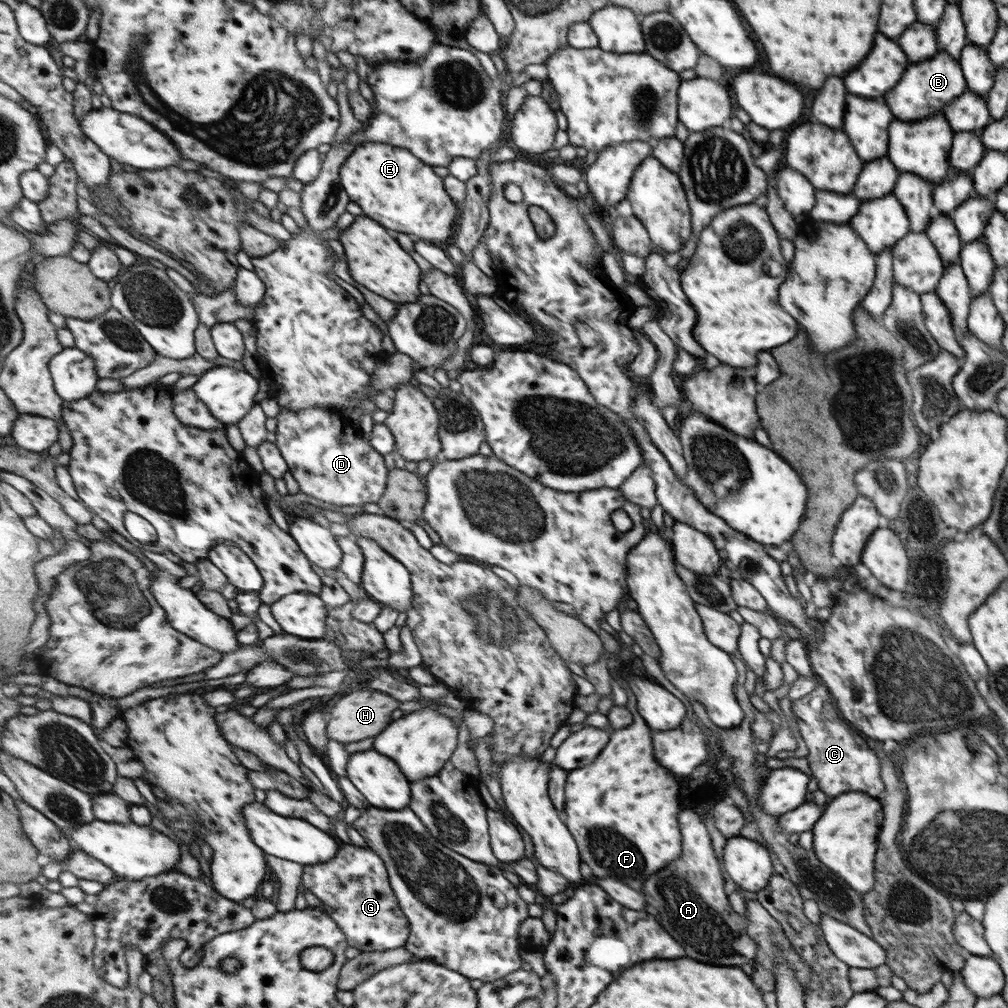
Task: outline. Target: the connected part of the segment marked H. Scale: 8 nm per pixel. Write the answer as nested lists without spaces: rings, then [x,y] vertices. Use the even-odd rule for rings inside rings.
[[[363,690],[363,692],[353,692],[349,696],[345,696],[343,700],[339,700],[331,712],[331,720],[329,720],[329,734],[333,740],[337,742],[361,742],[365,738],[373,738],[377,734],[381,734],[387,724],[391,722],[393,712],[401,706],[399,700],[395,700],[393,696],[379,692],[379,690]]]

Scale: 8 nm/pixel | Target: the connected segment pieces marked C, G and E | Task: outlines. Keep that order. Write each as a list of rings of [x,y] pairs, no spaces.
[[[818,684],[812,691],[789,704],[798,724],[801,742],[807,748],[807,762],[813,772],[813,778],[819,784],[819,790],[827,796],[837,796],[843,792],[865,792],[869,796],[877,796],[883,792],[883,784],[879,780],[879,766],[873,764],[873,758],[867,754],[869,748],[859,748],[855,744],[853,732],[848,722],[841,720],[835,706],[831,704],[829,691],[825,685]]]
[[[351,842],[342,844],[333,860],[305,867],[302,884],[322,901],[325,911],[329,916],[334,917],[353,948],[363,952],[389,950],[389,948],[405,947],[410,939],[412,929],[410,920],[403,912],[390,882],[386,861],[374,849]]]
[[[385,143],[360,144],[342,166],[343,186],[351,200],[362,206],[364,214],[379,220],[385,228],[446,245],[454,236],[453,226],[457,226],[460,204],[447,192],[444,178],[437,176],[430,164],[425,164],[409,150]]]

